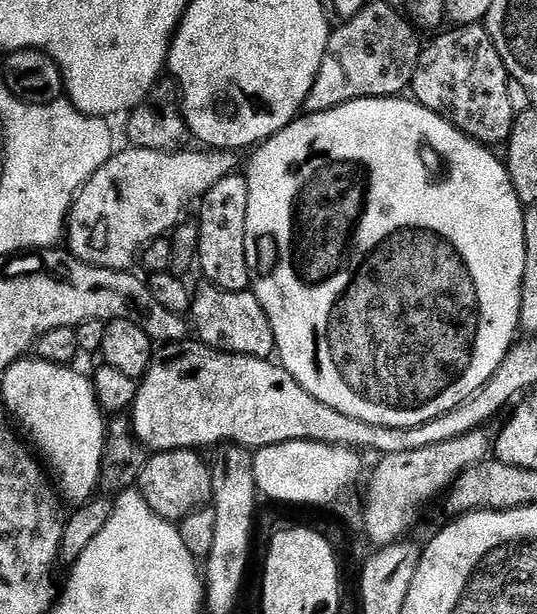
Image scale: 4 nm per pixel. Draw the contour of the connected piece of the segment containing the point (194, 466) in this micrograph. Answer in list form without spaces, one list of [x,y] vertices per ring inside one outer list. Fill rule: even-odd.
[[[195,449],[162,450],[153,453],[140,469],[138,489],[158,517],[167,522],[179,523],[179,518],[188,518],[199,506],[208,506],[212,501],[212,471],[209,463],[199,458]]]

